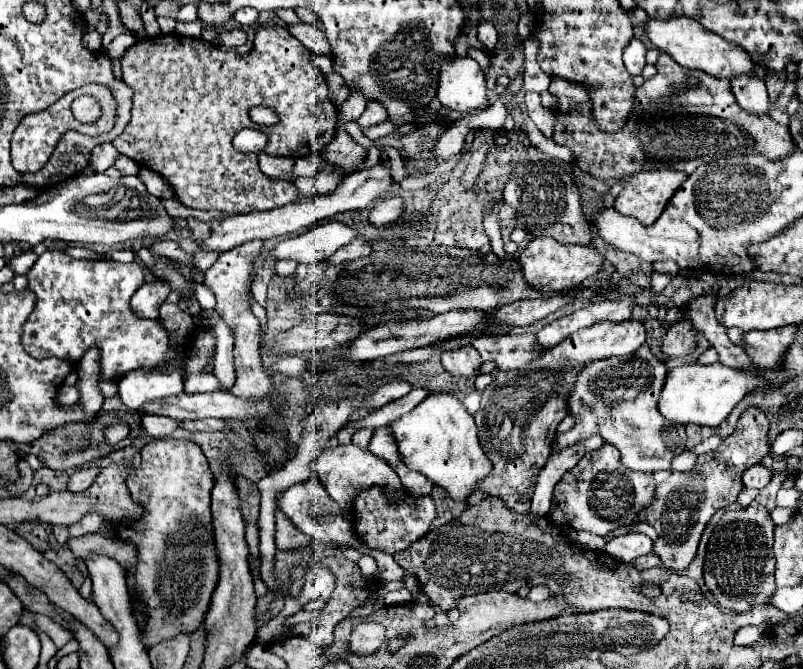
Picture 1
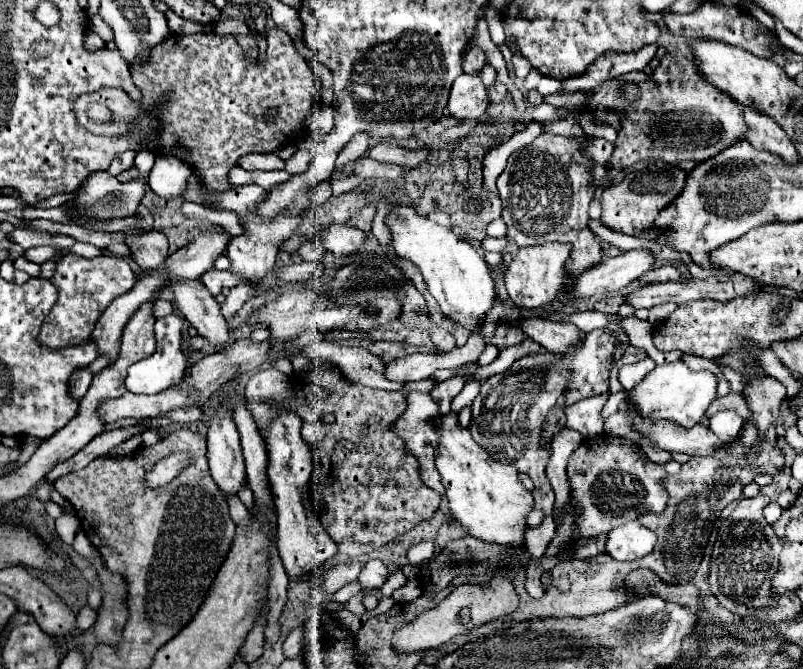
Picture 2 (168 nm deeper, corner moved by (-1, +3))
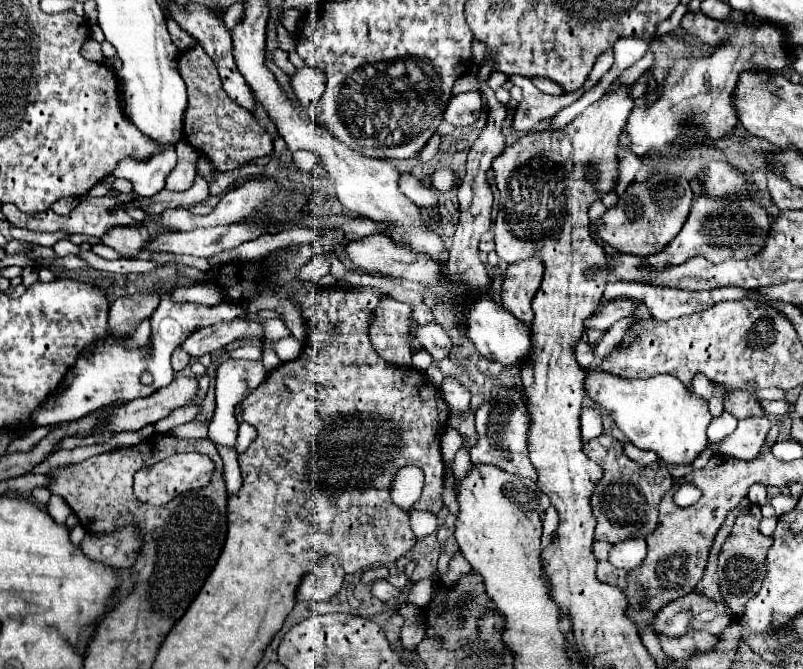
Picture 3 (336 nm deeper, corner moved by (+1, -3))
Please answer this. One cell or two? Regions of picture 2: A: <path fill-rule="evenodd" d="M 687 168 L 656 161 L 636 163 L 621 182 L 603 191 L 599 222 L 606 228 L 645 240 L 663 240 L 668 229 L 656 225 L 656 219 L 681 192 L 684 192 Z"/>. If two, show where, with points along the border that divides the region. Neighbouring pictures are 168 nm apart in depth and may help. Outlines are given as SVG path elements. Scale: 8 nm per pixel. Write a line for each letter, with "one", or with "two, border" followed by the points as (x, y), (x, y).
A: one

